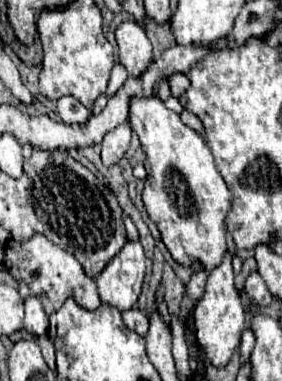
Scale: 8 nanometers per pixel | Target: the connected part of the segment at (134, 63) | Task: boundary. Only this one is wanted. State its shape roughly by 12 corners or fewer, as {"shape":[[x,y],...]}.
{"shape":[[140,25],[116,27],[118,57],[138,77],[152,61],[152,45]]}

